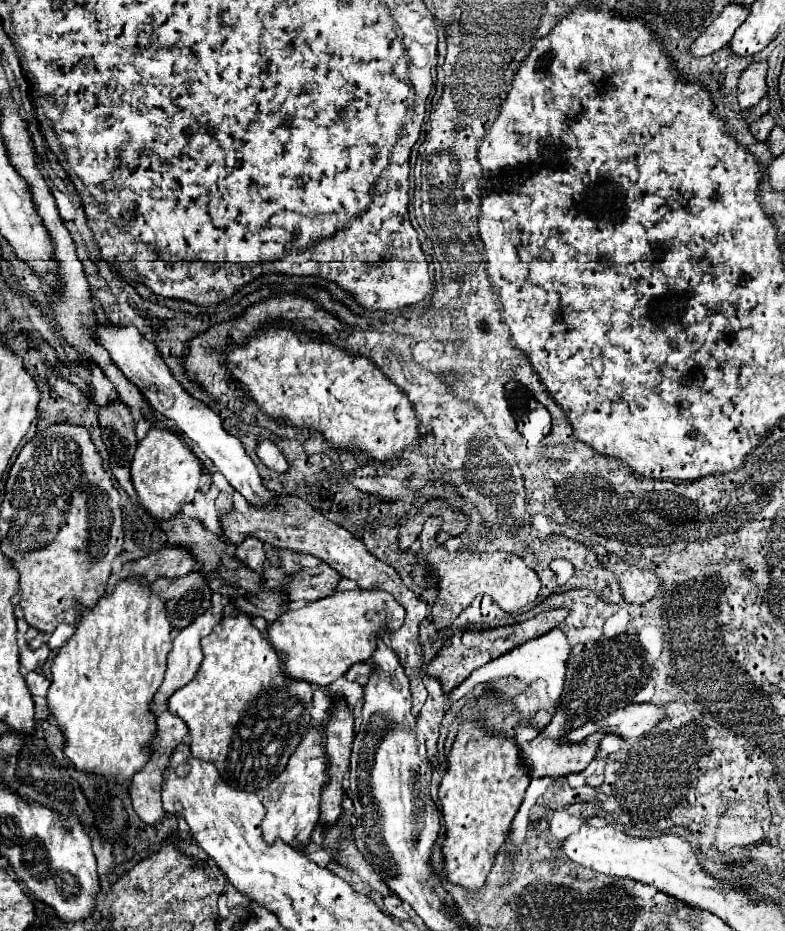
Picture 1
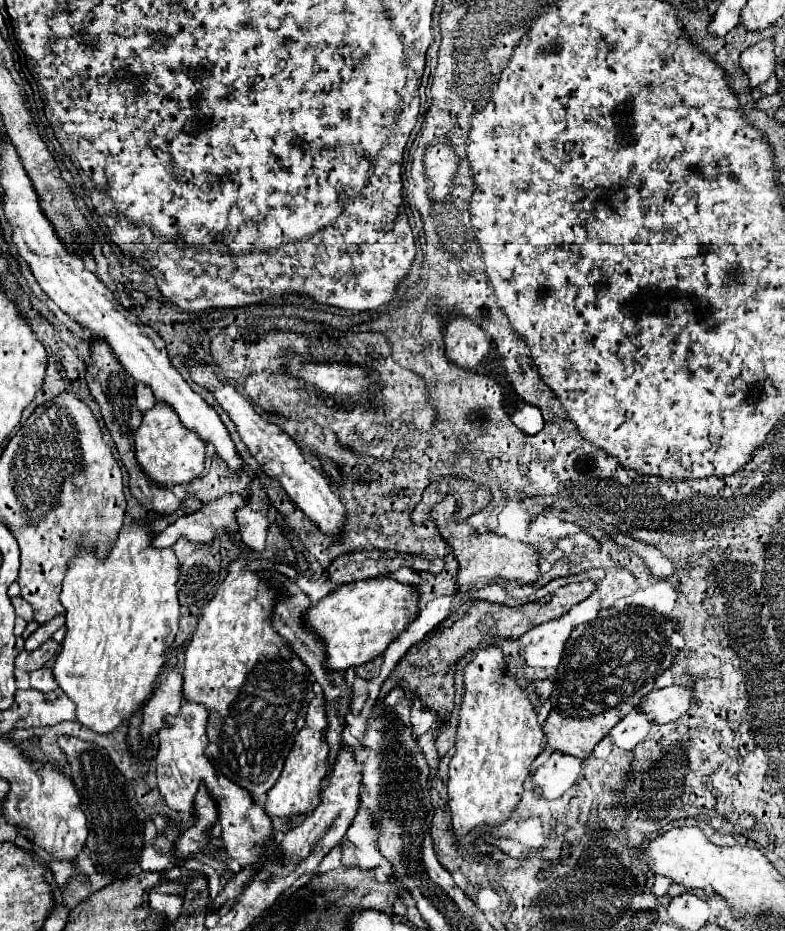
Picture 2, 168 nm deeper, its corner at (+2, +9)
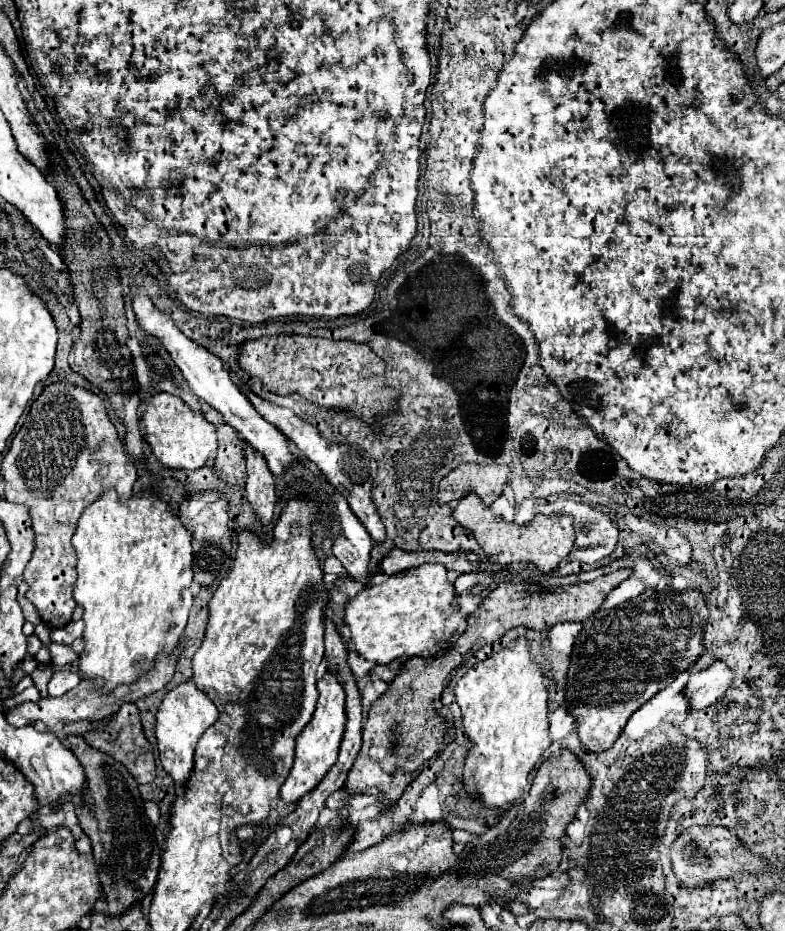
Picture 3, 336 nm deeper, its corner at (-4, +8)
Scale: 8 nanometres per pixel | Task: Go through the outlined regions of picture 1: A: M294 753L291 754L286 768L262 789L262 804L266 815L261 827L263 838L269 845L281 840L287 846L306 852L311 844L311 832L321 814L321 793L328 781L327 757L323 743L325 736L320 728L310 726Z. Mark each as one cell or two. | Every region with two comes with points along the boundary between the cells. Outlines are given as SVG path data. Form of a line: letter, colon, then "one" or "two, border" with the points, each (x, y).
A: one

